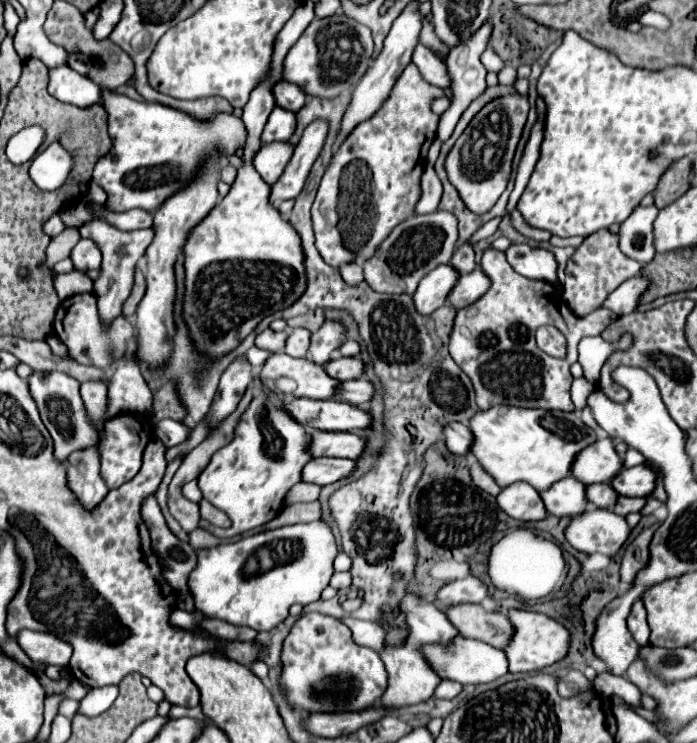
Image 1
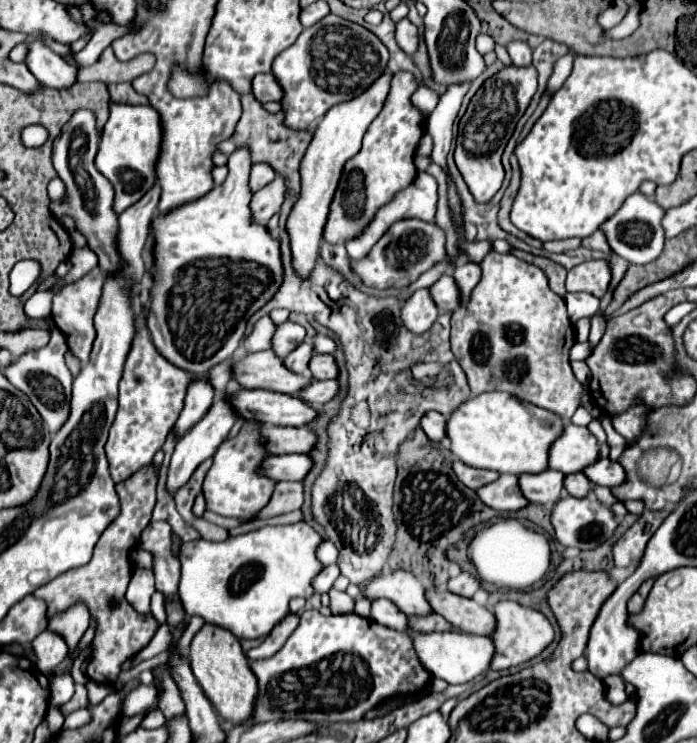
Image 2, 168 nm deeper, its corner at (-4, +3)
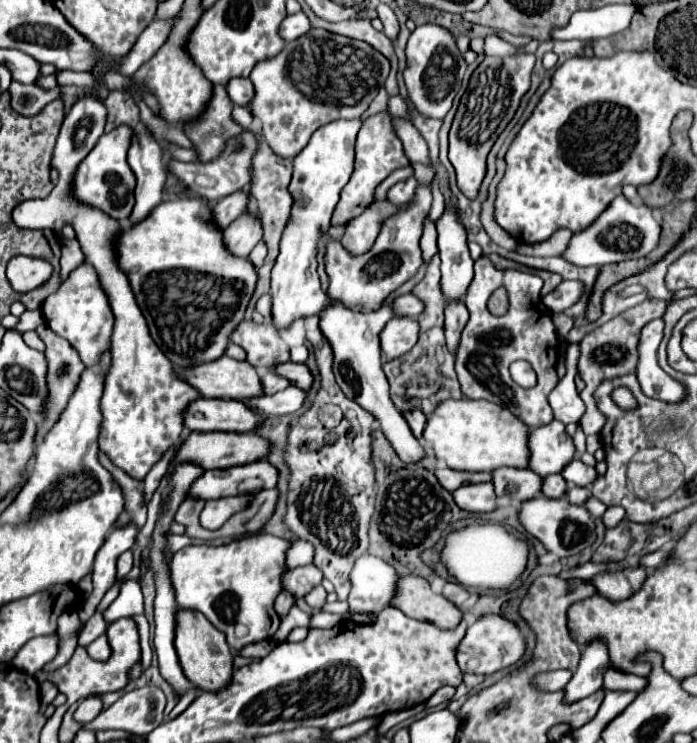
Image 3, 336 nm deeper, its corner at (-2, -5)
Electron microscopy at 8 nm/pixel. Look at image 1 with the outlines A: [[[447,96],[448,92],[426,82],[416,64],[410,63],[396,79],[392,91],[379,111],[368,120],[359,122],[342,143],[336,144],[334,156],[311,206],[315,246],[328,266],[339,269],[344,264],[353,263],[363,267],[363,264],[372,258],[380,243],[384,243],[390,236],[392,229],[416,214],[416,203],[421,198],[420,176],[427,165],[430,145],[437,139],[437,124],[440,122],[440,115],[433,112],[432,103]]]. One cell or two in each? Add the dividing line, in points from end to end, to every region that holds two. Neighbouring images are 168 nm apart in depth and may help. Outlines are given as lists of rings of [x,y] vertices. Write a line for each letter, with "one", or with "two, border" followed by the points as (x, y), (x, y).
A: one

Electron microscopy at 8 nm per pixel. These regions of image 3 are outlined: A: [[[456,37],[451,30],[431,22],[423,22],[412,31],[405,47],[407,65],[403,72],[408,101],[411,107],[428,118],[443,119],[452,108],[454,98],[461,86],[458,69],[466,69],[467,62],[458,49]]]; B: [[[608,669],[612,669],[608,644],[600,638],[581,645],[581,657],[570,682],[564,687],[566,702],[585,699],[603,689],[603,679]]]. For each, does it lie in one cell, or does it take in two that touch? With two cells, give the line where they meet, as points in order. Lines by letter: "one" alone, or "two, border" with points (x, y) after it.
A: one
B: one

